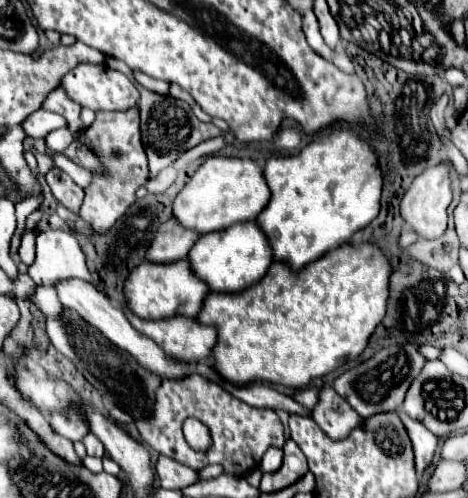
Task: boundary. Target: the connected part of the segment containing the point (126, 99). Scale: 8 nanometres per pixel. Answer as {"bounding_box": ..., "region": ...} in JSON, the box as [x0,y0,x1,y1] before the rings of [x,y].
{"bounding_box":[61,64,139,112],"region":[[[81,64],[75,66],[69,74],[61,78],[61,86],[67,90],[67,94],[79,102],[85,108],[91,108],[93,112],[97,110],[127,110],[137,106],[139,102],[139,90],[135,84],[121,72],[111,70],[105,64]]]}

